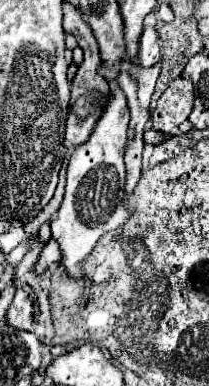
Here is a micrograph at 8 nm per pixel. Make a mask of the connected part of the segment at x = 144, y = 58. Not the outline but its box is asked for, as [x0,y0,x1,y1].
[139,27,161,67]

